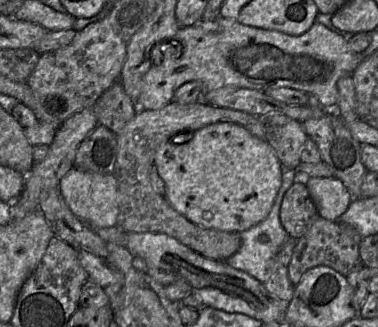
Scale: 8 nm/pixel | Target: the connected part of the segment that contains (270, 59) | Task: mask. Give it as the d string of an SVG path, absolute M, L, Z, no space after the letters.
M218 16L213 21L199 21L191 26L180 27L172 38L155 44L151 51L151 67L143 77L137 107L160 109L173 101L181 85L189 81L201 81L204 92L224 87L262 92L291 88L314 96L316 104L337 114L337 82L340 77L352 74L361 61L362 54L350 48L345 36L317 21L305 33L292 36Z

